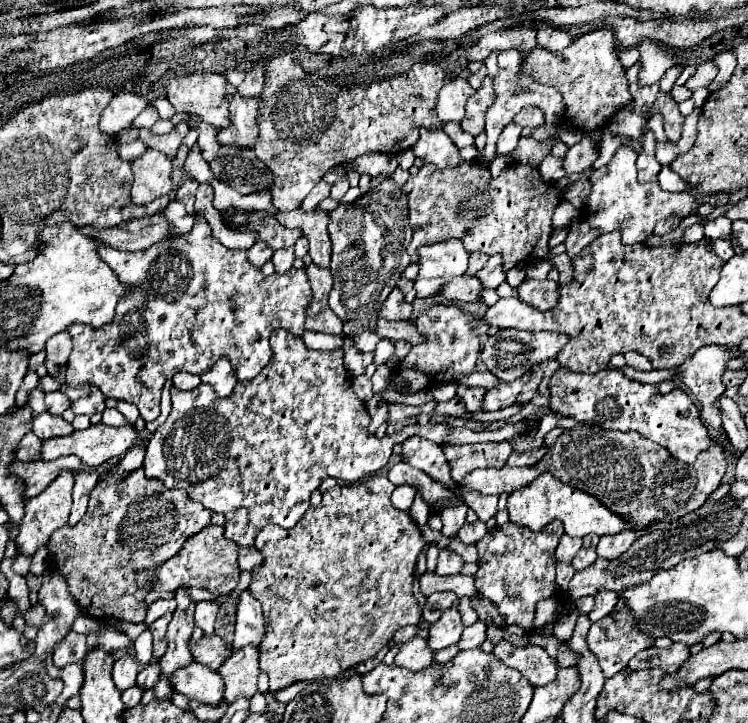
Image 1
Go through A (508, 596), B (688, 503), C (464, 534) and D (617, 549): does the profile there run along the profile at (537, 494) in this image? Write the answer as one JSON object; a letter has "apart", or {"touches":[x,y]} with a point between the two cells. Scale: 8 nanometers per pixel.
{"A":{"touches":[539,529]},"B":{"touches":[578,489]},"C":"apart","D":{"touches":[616,533]}}

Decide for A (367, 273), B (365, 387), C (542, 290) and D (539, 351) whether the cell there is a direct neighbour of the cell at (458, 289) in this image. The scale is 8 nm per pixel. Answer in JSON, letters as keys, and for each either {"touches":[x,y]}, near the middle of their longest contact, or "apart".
{"A":"apart","B":"apart","C":"apart","D":"apart"}

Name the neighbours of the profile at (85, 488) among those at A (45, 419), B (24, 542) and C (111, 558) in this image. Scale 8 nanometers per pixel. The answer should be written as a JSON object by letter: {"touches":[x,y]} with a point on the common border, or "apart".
{"A":"apart","B":{"touches":[71,499]},"C":{"touches":[86,508]}}

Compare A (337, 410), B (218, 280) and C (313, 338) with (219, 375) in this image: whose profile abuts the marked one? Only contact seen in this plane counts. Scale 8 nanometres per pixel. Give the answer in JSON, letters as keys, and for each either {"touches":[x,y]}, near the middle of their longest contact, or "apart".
{"A":{"touches":[215,393]},"B":{"touches":[230,365]},"C":"apart"}

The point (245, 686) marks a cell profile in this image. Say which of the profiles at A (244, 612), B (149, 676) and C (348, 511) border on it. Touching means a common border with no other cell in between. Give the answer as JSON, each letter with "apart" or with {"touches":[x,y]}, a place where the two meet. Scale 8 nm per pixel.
{"A":{"touches":[245,645]},"B":"apart","C":{"touches":[258,658]}}

